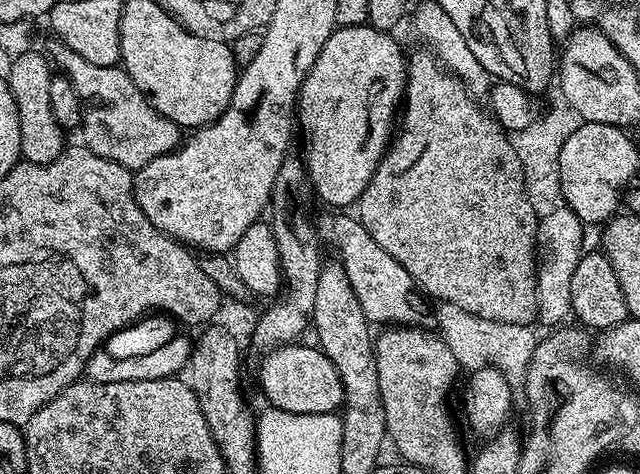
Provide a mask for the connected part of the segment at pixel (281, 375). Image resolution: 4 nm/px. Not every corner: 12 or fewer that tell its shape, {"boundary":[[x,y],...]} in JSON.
{"boundary":[[320,347],[262,359],[261,392],[291,414],[336,413],[339,370]]}

